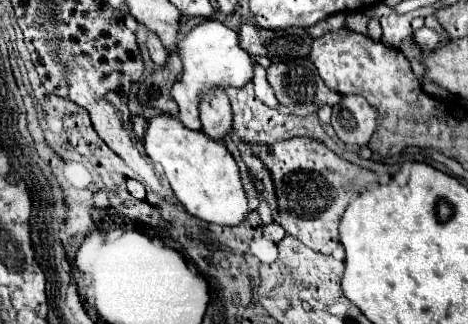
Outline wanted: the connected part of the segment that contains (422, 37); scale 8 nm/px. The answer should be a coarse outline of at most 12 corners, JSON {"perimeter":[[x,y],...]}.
{"perimeter":[[429,27],[413,31],[419,45],[433,49],[439,35]]}

